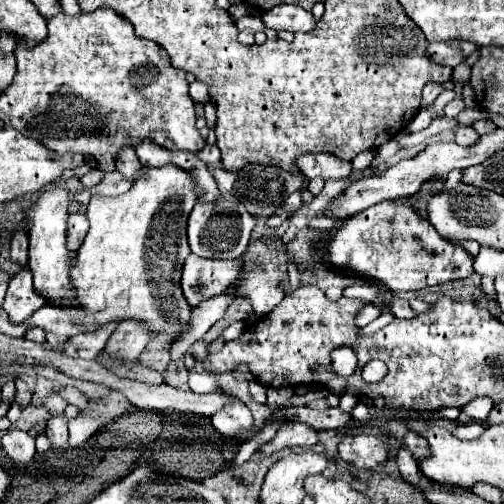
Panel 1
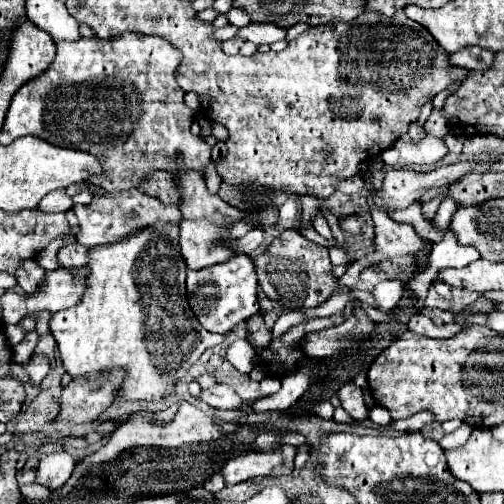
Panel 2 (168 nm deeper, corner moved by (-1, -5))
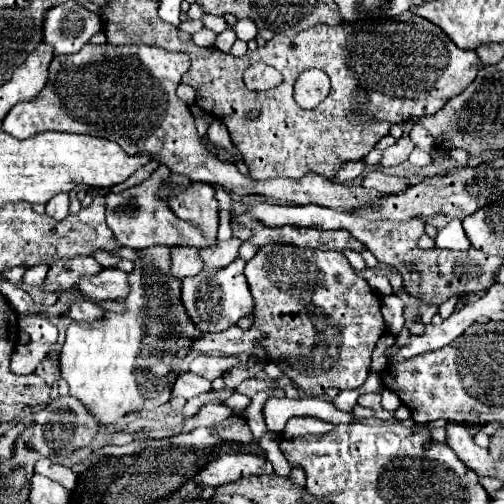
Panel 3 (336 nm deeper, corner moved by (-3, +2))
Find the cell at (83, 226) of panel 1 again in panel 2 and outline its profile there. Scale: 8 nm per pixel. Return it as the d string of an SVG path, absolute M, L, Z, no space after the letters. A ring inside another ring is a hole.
M79 243L65 245L59 249L57 261L59 261L59 267L65 267L65 269L81 269L87 265L87 247Z

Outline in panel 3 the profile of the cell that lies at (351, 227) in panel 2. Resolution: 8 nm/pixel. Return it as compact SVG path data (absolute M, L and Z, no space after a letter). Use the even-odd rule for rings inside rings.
M233 200L231 214L251 214L261 224L267 226L311 226L321 230L347 230L353 238L363 242L377 260L395 266L403 274L403 286L409 294L425 300L427 304L443 304L453 294L469 294L469 292L485 292L493 284L493 274L503 264L501 256L491 256L481 250L469 248L467 252L451 252L451 250L419 250L417 238L423 234L423 220L405 220L405 222L393 222L393 220L367 220L359 214L345 214L335 212L331 208L319 208L315 204L305 206L279 206L279 204L267 204L267 202L243 202Z

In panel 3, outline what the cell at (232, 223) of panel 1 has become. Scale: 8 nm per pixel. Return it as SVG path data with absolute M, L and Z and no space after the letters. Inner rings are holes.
M173 248L171 260L171 274L177 278L195 276L203 270L203 264L199 264L199 248Z

